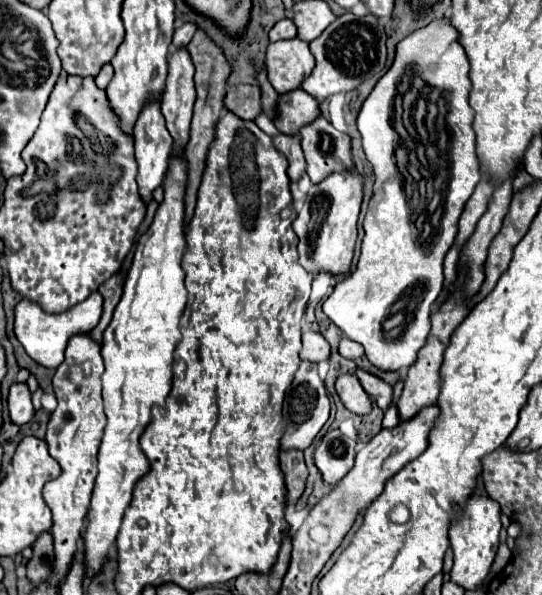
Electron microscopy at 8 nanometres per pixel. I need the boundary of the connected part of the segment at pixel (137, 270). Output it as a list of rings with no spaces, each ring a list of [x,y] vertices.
[[[172,157],[164,179],[164,201],[158,207],[146,235],[142,235],[138,241],[124,281],[124,295],[116,305],[108,329],[104,331],[102,357],[106,371],[102,375],[102,385],[108,425],[98,451],[98,477],[88,511],[86,531],[82,535],[82,555],[88,579],[102,571],[102,565],[112,557],[124,511],[132,501],[134,485],[150,471],[148,457],[144,457],[140,447],[140,435],[144,433],[146,425],[150,425],[152,409],[164,409],[172,387],[172,353],[182,339],[178,321],[182,309],[186,307],[184,271],[180,265],[186,249],[184,187],[186,161],[184,157]]]

